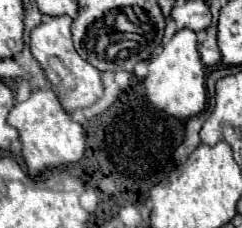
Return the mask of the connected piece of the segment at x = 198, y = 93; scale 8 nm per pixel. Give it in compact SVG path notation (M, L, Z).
M181 29L173 35L169 43L163 45L163 51L153 55L149 61L149 75L145 79L145 97L157 109L173 115L177 119L187 119L199 115L205 109L205 65L197 49L197 35L191 29Z

